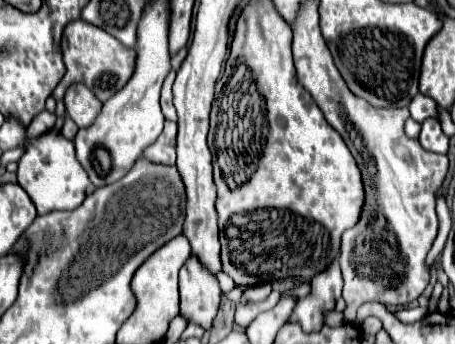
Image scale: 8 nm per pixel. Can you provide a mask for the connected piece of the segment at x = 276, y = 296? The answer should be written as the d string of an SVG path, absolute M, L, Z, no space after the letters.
M273 291L265 301L259 301L259 303L239 303L237 305L237 311L235 311L235 323L241 325L241 327L247 327L251 323L251 319L255 319L255 315L263 313L263 311L269 311L271 307L275 307L275 303L281 299L281 293L279 291Z

